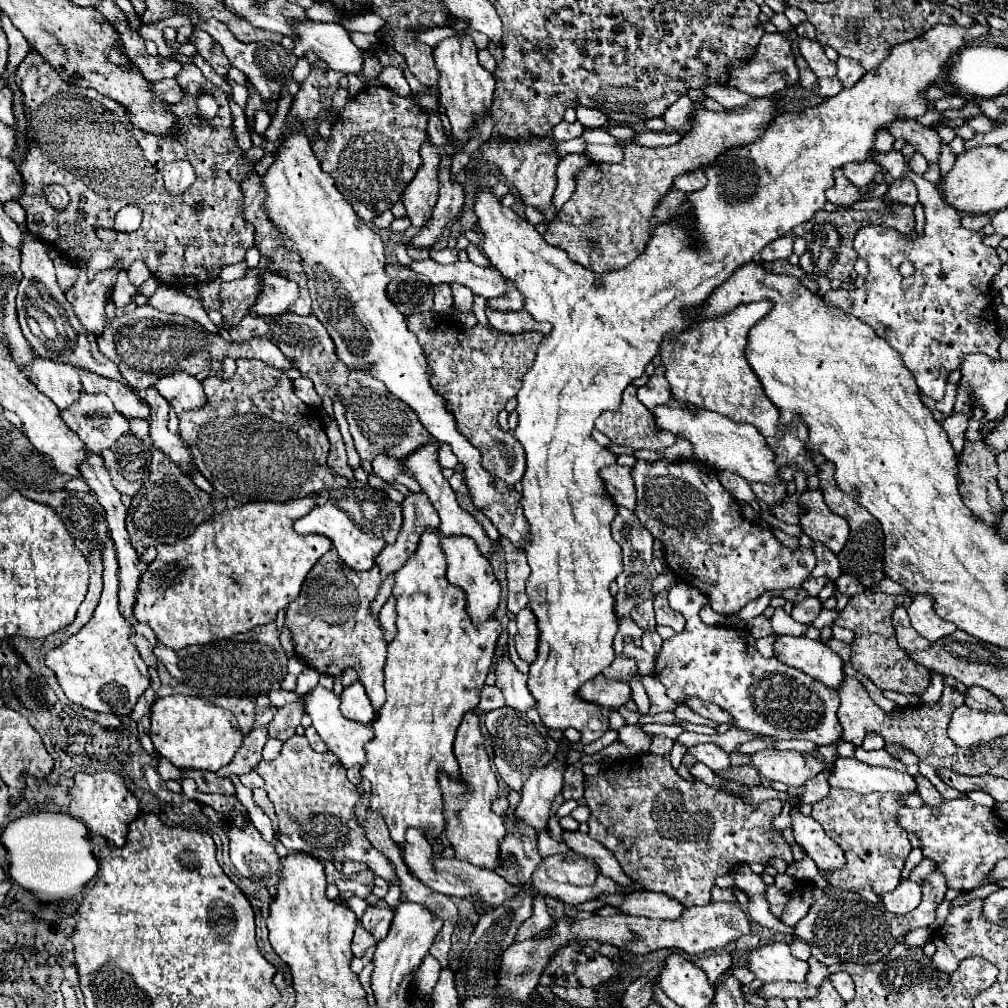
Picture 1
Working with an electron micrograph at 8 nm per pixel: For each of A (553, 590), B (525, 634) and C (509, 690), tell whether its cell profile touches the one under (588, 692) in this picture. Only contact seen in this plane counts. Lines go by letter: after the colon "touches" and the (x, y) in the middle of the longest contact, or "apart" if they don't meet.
A: touches (588, 701)
B: apart
C: apart

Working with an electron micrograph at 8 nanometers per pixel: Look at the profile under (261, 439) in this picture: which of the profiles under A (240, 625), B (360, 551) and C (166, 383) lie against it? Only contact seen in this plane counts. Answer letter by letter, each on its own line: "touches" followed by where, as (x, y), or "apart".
A: touches (277, 500)
B: touches (340, 487)
C: touches (199, 406)

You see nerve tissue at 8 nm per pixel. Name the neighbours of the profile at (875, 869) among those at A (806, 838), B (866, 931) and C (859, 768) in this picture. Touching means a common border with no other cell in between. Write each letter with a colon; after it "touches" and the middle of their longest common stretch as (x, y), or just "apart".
A: touches (833, 841)
B: touches (842, 891)
C: touches (869, 792)

